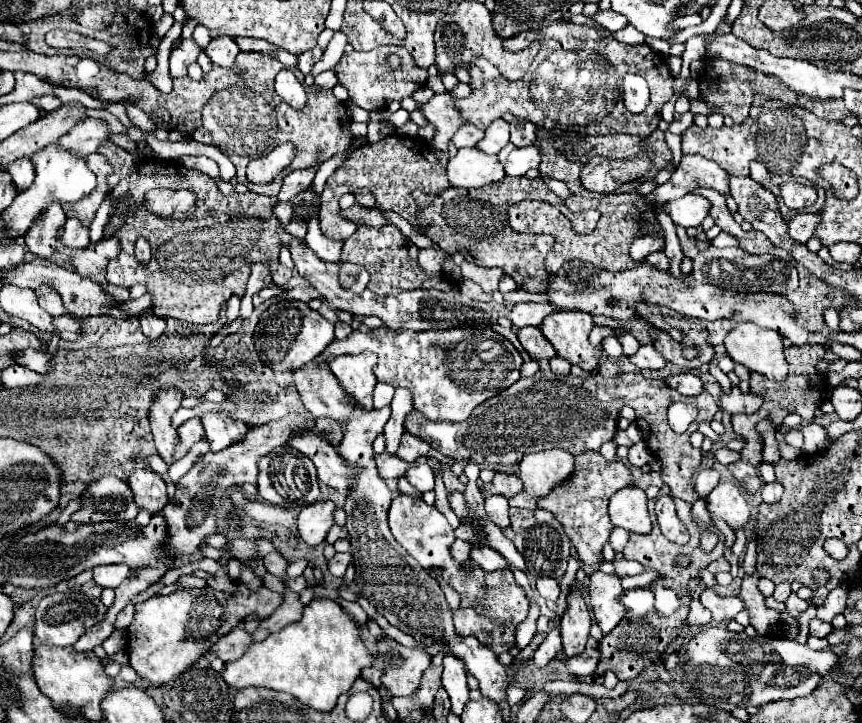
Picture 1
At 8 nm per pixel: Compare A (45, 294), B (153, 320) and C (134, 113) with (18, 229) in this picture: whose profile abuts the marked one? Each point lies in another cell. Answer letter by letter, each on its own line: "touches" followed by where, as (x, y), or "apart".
A: apart
B: apart
C: apart

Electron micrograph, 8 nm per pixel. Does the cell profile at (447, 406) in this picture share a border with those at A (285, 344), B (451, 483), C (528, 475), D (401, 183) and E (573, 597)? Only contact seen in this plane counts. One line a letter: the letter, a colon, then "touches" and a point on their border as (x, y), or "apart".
A: touches (324, 350)
B: apart
C: apart
D: apart
E: apart

